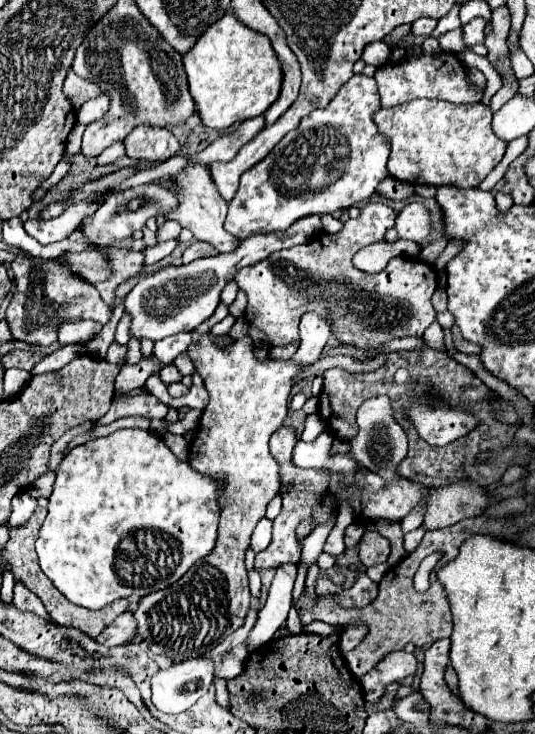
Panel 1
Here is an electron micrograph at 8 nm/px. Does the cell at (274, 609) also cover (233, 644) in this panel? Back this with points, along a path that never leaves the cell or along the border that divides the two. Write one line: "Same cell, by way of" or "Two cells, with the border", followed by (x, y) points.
Two cells, with the border (248, 653), (248, 650), (246, 649), (246, 641), (249, 632), (251, 632), (253, 626), (255, 625), (255, 622), (257, 621), (258, 609)

